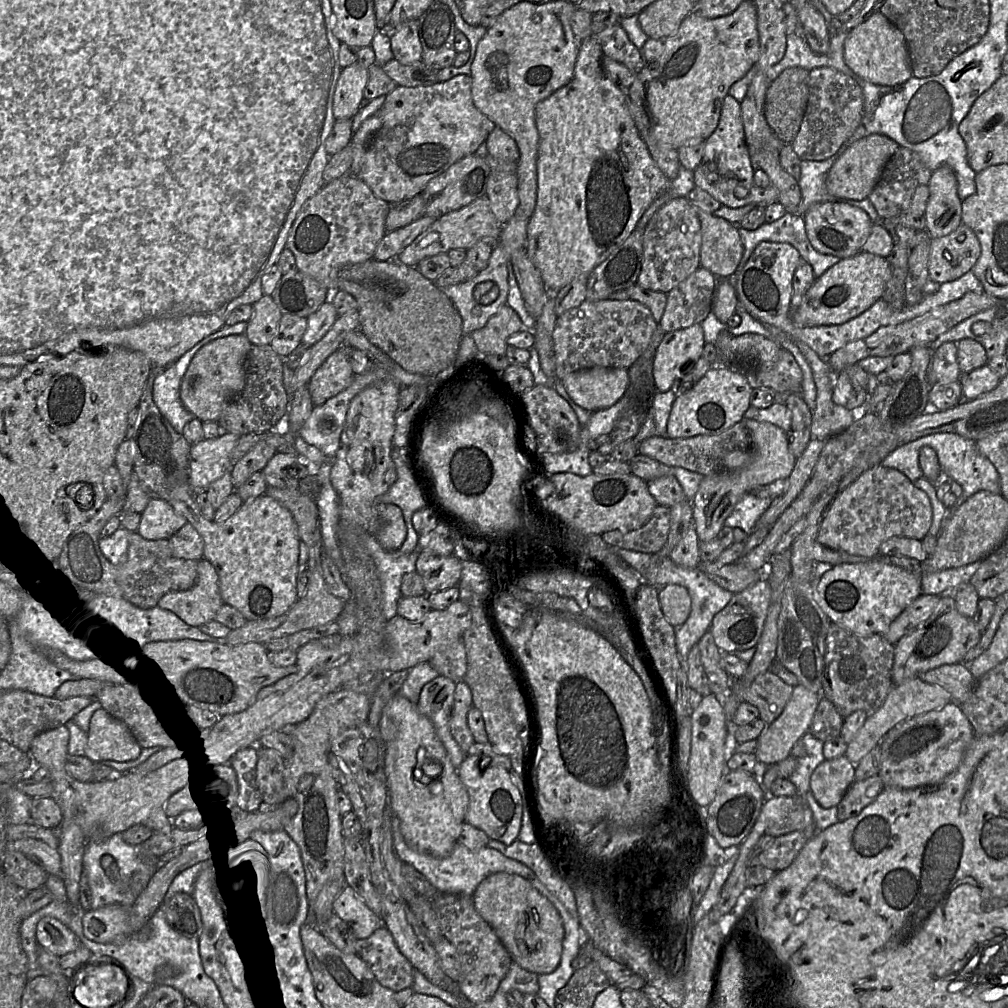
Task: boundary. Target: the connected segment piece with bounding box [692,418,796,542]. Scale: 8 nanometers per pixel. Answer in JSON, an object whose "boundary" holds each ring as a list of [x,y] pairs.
{"boundary":[[[746,418],[745,424],[752,443],[748,463],[739,469],[722,470],[704,476],[692,500],[694,528],[700,542],[709,542],[717,538],[720,530],[725,526],[725,520],[744,494],[751,493],[775,480],[787,479],[793,471],[796,458],[789,451],[787,432],[766,421]]]}

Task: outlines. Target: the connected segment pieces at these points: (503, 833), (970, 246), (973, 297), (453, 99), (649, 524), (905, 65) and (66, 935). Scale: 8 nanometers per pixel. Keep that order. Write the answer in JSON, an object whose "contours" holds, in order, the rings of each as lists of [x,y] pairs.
{"contours":[[[[466,755],[458,768],[458,775],[469,796],[464,821],[486,833],[489,839],[506,845],[517,840],[522,820],[523,803],[518,788],[504,767],[488,763],[487,758],[478,761],[476,756]]],[[[961,224],[948,235],[931,239],[929,278],[939,284],[956,280],[973,268],[980,253],[977,236],[969,227]]],[[[985,291],[982,293],[968,292],[958,300],[937,306],[913,319],[896,325],[882,326],[865,338],[849,342],[830,354],[826,361],[830,369],[834,373],[838,373],[848,366],[858,363],[861,359],[871,356],[896,356],[900,353],[909,352],[917,346],[932,345],[939,335],[947,332],[961,321],[983,310],[990,309],[998,304],[1000,300],[1005,299],[1007,298],[997,298]]],[[[470,75],[430,86],[397,86],[380,109],[382,125],[371,139],[357,176],[389,204],[422,193],[427,183],[465,156],[475,154],[496,127],[474,105]]],[[[657,505],[650,519],[640,528],[627,533],[604,532],[602,539],[611,546],[653,554],[665,545],[670,529],[670,507]]],[[[880,11],[849,31],[844,43],[844,61],[857,76],[873,84],[895,86],[913,76],[903,33]]],[[[53,917],[42,918],[36,927],[37,943],[55,956],[75,951],[81,941],[67,926]]]]}

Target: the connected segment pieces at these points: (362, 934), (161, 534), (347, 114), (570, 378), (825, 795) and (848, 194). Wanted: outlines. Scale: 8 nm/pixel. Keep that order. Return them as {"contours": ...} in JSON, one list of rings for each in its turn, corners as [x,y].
{"contours":[[[[348,885],[334,900],[333,912],[350,925],[356,939],[368,938],[375,930],[384,926],[382,918],[371,911]]],[[[150,498],[141,513],[137,533],[147,540],[168,539],[187,522],[186,518],[177,514],[169,502]]],[[[355,62],[343,68],[333,95],[335,120],[352,119],[359,109],[368,82],[368,69]]],[[[594,367],[571,372],[561,383],[578,406],[595,412],[613,406],[623,397],[629,372],[626,368]]],[[[845,756],[825,759],[812,772],[810,790],[825,809],[836,807],[855,780],[855,765]]],[[[871,134],[855,141],[829,169],[825,180],[827,191],[838,198],[855,200],[868,198],[881,177],[886,163],[899,147],[893,139],[883,134]]]]}

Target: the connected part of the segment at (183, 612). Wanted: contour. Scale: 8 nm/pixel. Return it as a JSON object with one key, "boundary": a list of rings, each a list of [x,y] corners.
{"boundary":[[[202,558],[198,561],[195,584],[183,591],[166,593],[157,606],[176,614],[191,626],[200,626],[215,618],[223,604],[214,566]]]}

